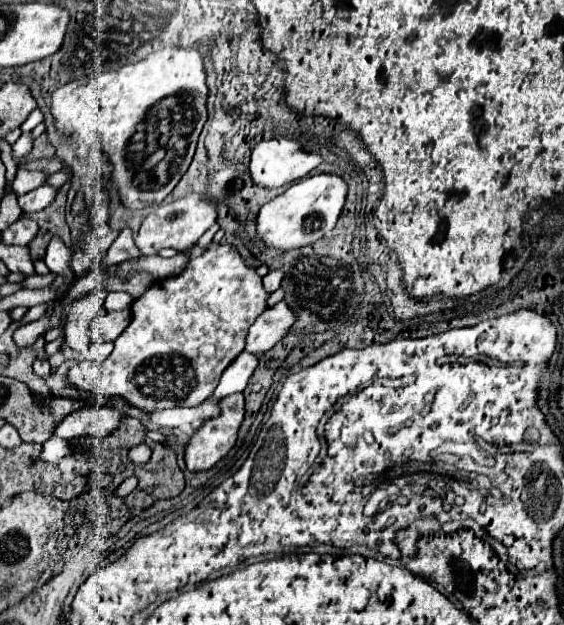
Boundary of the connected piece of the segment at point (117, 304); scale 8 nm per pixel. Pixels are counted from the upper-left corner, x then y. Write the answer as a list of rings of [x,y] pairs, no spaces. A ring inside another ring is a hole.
[[[110,292],[106,298],[106,310],[126,310],[132,302],[134,298],[128,292]]]

